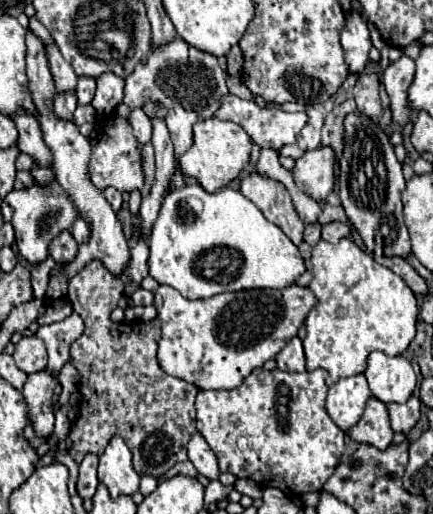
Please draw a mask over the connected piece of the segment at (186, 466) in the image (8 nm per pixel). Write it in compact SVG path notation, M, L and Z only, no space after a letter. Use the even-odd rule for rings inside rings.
M182 461L182 463L176 463L172 469L168 469L162 477L158 477L160 481L166 481L170 477L178 477L178 475L184 475L184 477L198 477L198 471L194 469L194 465L190 461Z

